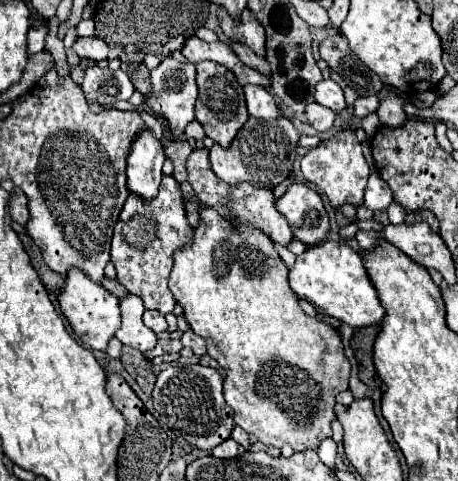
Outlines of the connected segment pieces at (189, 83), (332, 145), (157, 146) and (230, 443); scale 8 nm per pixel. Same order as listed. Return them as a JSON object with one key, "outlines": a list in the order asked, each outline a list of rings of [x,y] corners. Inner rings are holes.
{"outlines":[[[[166,56],[158,64],[158,68],[150,70],[150,84],[152,84],[152,92],[144,94],[144,104],[148,106],[150,112],[154,112],[154,116],[158,116],[166,122],[168,134],[174,140],[184,138],[186,124],[190,124],[194,120],[194,104],[196,104],[196,96],[198,96],[196,66],[190,62],[178,64],[172,56]]],[[[346,126],[342,128],[342,132],[332,134],[330,138],[326,138],[324,142],[320,142],[320,146],[312,148],[304,158],[302,158],[302,174],[308,182],[312,182],[316,188],[320,188],[330,204],[334,208],[340,208],[342,204],[362,204],[364,198],[364,190],[366,190],[366,182],[368,182],[368,164],[364,160],[362,154],[362,146],[360,140],[354,134],[356,128]]],[[[142,130],[128,154],[128,190],[144,200],[156,198],[164,160],[162,144],[150,130]]],[[[228,438],[228,440],[224,440],[222,444],[218,444],[210,454],[214,456],[214,458],[234,458],[234,456],[242,456],[246,450],[238,444],[238,442],[234,442],[232,438]]]]}

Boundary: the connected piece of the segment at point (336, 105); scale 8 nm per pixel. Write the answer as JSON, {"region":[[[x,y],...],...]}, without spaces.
{"region":[[[320,80],[316,84],[316,102],[334,110],[334,112],[342,112],[346,110],[346,102],[344,102],[344,94],[342,88],[332,80]]]}

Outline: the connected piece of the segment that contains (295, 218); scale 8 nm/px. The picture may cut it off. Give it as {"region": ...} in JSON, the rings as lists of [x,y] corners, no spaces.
{"region":[[[292,182],[286,188],[284,196],[276,202],[276,210],[286,216],[294,238],[306,246],[316,246],[330,230],[320,194],[302,182]]]}

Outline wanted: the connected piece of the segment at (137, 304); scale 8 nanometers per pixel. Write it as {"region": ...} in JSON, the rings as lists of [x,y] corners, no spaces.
{"region":[[[128,294],[126,298],[122,298],[120,300],[122,324],[114,336],[126,346],[132,346],[140,352],[148,352],[156,346],[156,334],[144,326],[142,314],[144,314],[144,306],[138,296]]]}

